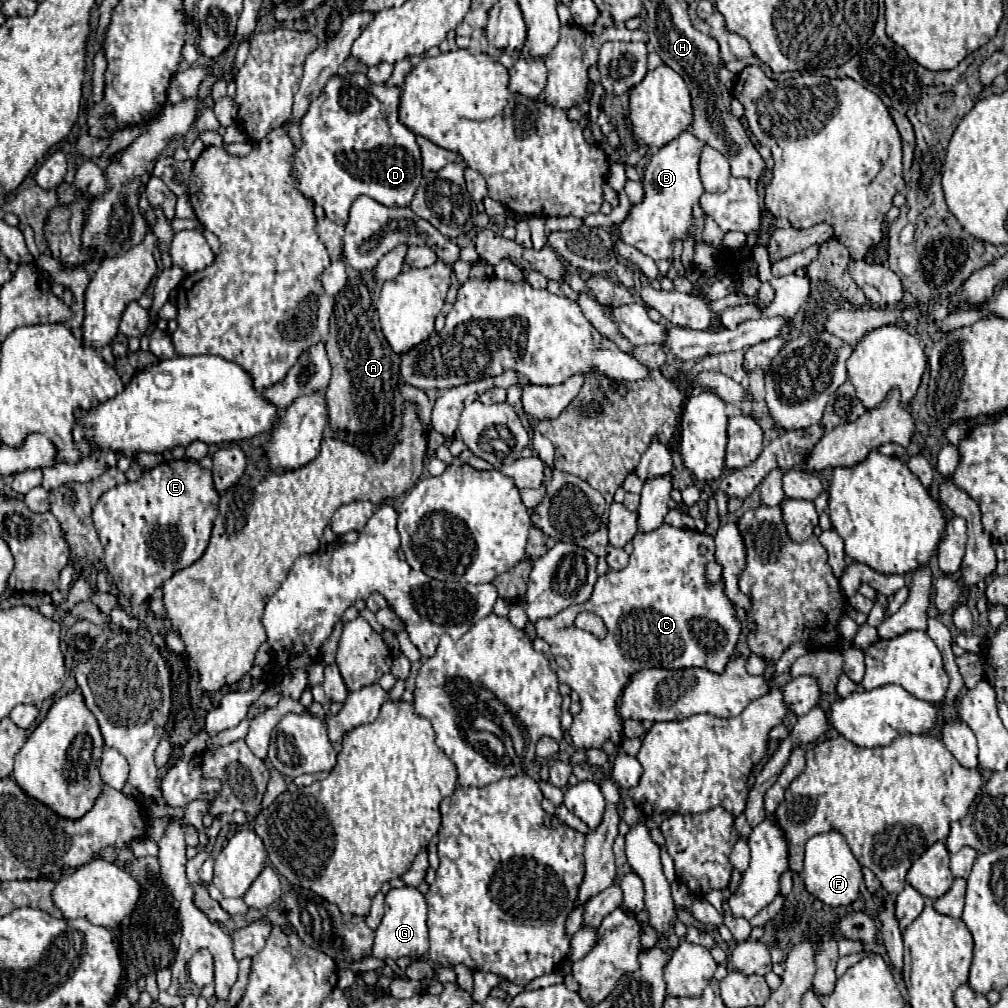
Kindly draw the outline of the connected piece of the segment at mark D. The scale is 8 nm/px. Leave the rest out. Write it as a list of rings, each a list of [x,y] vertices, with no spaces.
[[[358,73],[352,77],[332,77],[320,97],[312,101],[308,113],[300,121],[302,147],[294,155],[294,177],[300,181],[300,191],[322,205],[326,217],[338,225],[346,225],[348,211],[358,195],[366,195],[382,205],[408,207],[416,195],[422,179],[420,147],[410,129],[398,121],[398,97],[400,89],[388,89],[386,85],[374,85],[366,75]]]

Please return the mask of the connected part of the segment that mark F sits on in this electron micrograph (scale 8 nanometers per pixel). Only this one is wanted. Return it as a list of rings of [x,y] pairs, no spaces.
[[[828,831],[828,833],[814,835],[806,843],[802,877],[808,893],[812,893],[816,899],[820,899],[830,907],[840,907],[840,905],[850,905],[858,899],[860,885],[862,885],[862,867],[852,855],[846,839],[838,831]]]

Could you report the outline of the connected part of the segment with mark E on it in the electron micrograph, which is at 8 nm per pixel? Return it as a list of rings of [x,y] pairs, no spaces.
[[[188,459],[164,461],[158,467],[146,471],[138,481],[116,485],[100,497],[92,517],[106,553],[104,563],[116,587],[132,605],[142,605],[166,579],[202,557],[208,547],[212,523],[218,515],[218,501],[220,495],[214,489],[212,473]]]

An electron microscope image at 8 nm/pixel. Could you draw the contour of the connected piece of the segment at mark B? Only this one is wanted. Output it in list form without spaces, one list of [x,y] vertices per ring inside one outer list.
[[[684,131],[652,155],[642,177],[644,199],[636,207],[630,207],[626,219],[618,225],[620,241],[632,245],[654,261],[672,259],[674,241],[688,235],[688,227],[692,223],[692,207],[700,201],[704,193],[698,175],[698,159],[702,147],[704,143],[698,141],[692,131]]]

